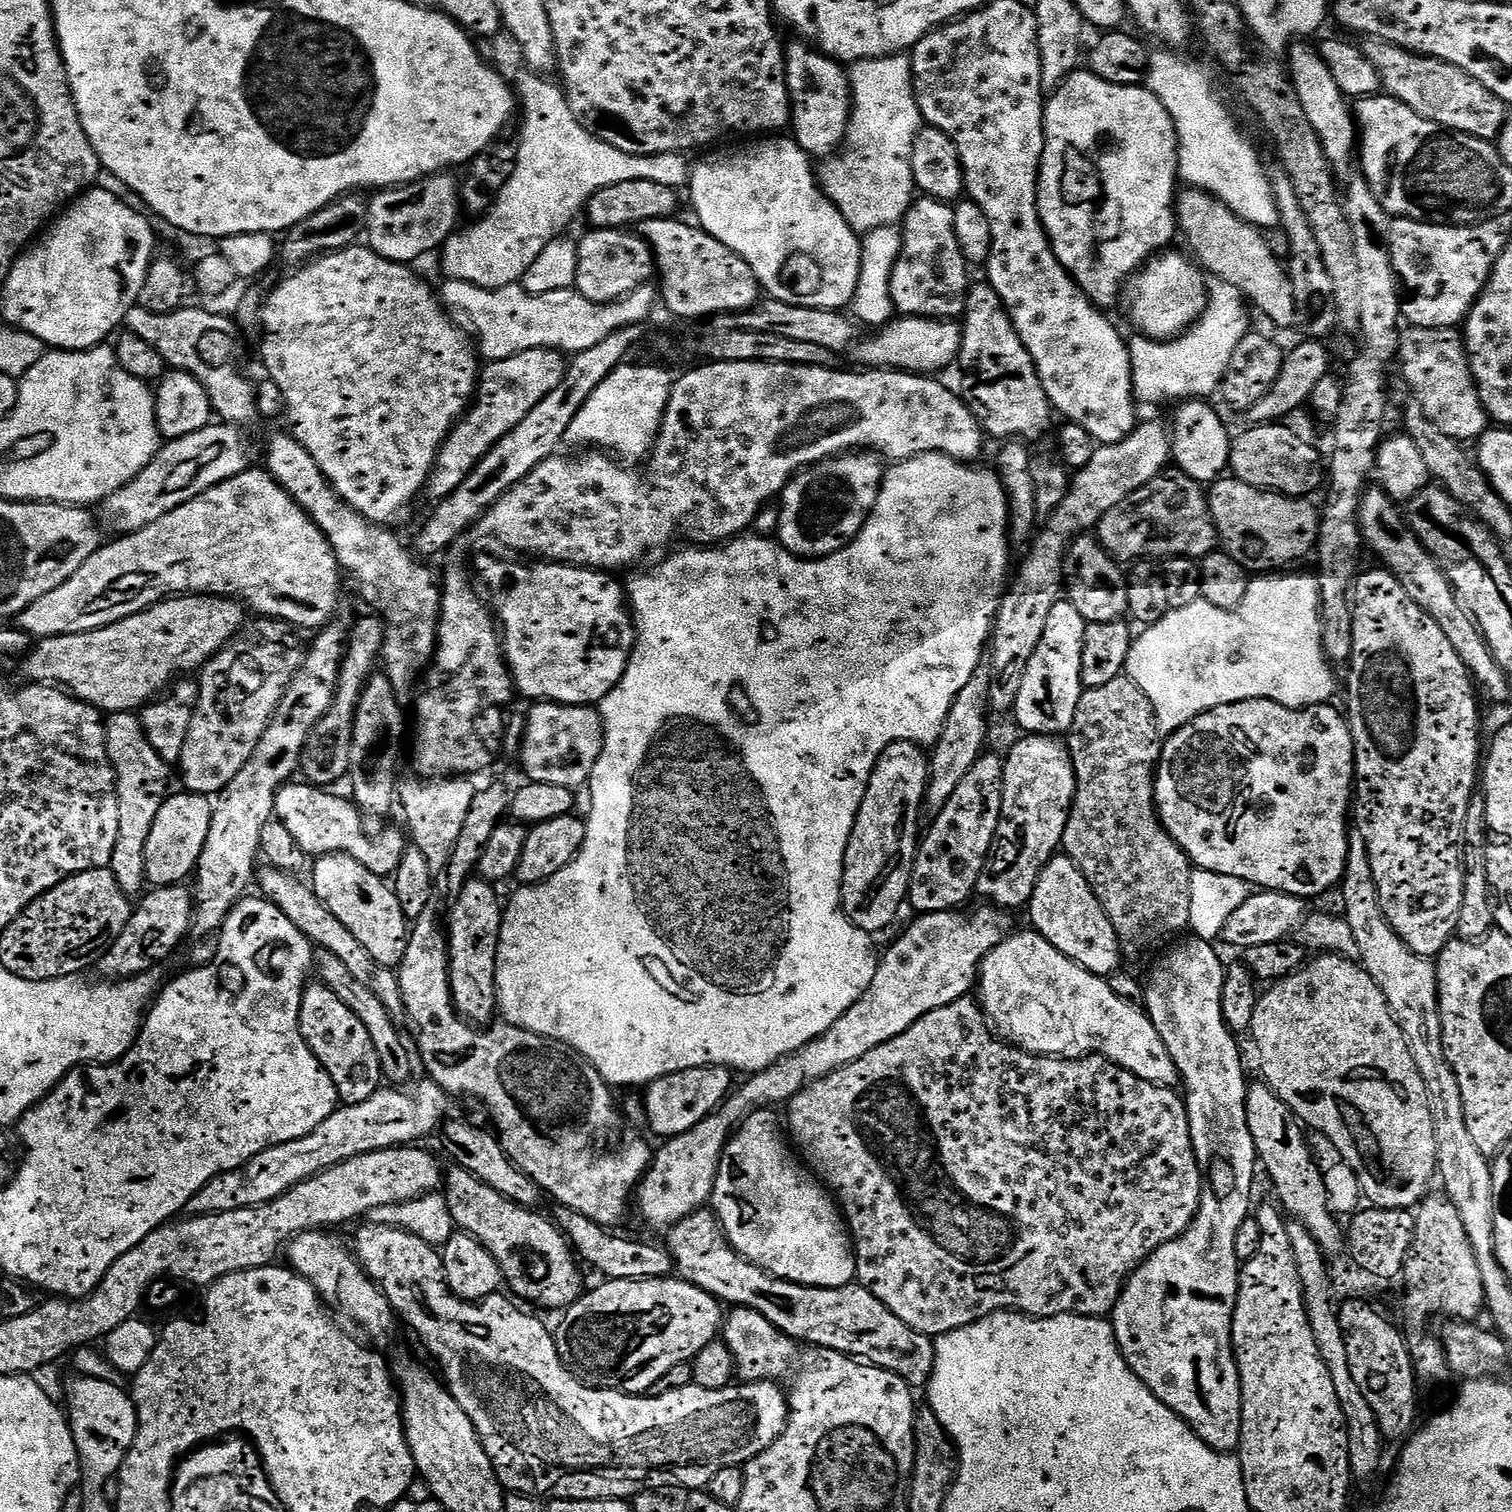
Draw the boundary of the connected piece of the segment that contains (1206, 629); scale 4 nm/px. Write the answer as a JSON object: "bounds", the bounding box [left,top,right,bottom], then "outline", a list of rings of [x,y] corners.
{"bounds":[1124,572,1336,734],"outline":[[[1292,572],[1287,574],[1260,574],[1249,579],[1248,589],[1239,604],[1234,608],[1219,608],[1203,598],[1190,602],[1190,606],[1173,608],[1166,613],[1157,624],[1149,624],[1144,632],[1135,637],[1130,646],[1130,654],[1124,663],[1124,672],[1137,686],[1150,698],[1150,702],[1156,711],[1156,722],[1164,734],[1171,734],[1180,729],[1183,724],[1189,724],[1196,716],[1203,712],[1209,712],[1223,704],[1233,704],[1243,700],[1273,700],[1287,708],[1313,708],[1316,704],[1329,703],[1336,692],[1336,676],[1333,665],[1329,663],[1327,654],[1323,650],[1323,626],[1321,624],[1320,590],[1319,582],[1315,575],[1307,576],[1304,572]]]}

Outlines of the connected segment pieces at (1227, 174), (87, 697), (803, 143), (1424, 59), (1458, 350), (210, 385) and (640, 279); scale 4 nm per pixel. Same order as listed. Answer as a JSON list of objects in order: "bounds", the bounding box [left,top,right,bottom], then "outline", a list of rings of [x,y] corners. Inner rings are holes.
[{"bounds":[1146,50,1280,230],"outline":[[[1172,50],[1153,51],[1147,66],[1146,84],[1166,106],[1176,127],[1180,142],[1179,179],[1185,185],[1201,188],[1217,196],[1238,218],[1255,228],[1269,230],[1280,222],[1278,206],[1274,202],[1272,184],[1266,168],[1260,165],[1256,148],[1244,137],[1236,125],[1230,109],[1216,93],[1208,72],[1196,60],[1187,60],[1184,54]]]},{"bounds":[26,594,246,714],"outline":[[[176,594],[151,605],[145,612],[139,612],[105,628],[41,639],[26,657],[27,679],[37,684],[63,686],[77,700],[86,701],[104,714],[140,710],[157,699],[173,683],[172,676],[192,674],[192,671],[195,673],[211,661],[216,653],[244,627],[246,623],[244,612],[246,613],[245,605],[236,598]]]},{"bounds":[784,42,852,158],"outline":[[[804,42],[788,44],[784,73],[788,76],[788,96],[792,100],[791,131],[794,139],[809,157],[827,158],[837,151],[844,143],[844,135],[848,132],[848,122],[852,118],[852,90],[848,84],[847,71],[837,61],[831,60],[823,52]]]},{"bounds":[1363,40,1506,142],"outline":[[[1389,40],[1363,41],[1364,57],[1380,75],[1383,91],[1395,100],[1401,100],[1410,110],[1422,118],[1454,132],[1465,132],[1492,142],[1497,139],[1504,125],[1506,105],[1482,82],[1478,82],[1466,70],[1450,62],[1442,62],[1433,56],[1422,56],[1419,52],[1408,52],[1391,44]]]},{"bounds":[1398,327,1490,442],"outline":[[[1405,327],[1398,336],[1398,365],[1408,388],[1413,392],[1415,403],[1422,406],[1422,410],[1435,418],[1436,425],[1450,438],[1461,442],[1479,441],[1483,432],[1490,427],[1490,417],[1484,411],[1484,404],[1480,401],[1480,389],[1476,379],[1472,376],[1472,367],[1468,364],[1468,352],[1464,349],[1463,335],[1456,328],[1413,328]]]},{"bounds":[124,306,257,426],"outline":[[[177,306],[166,312],[151,312],[142,307],[134,307],[126,314],[124,324],[127,331],[143,342],[148,342],[161,355],[165,365],[177,372],[188,372],[206,390],[212,403],[213,413],[223,423],[233,426],[247,426],[252,419],[257,419],[256,384],[244,377],[240,369],[240,340],[242,333],[231,315],[223,316],[220,312],[207,312],[204,308]]]},{"bounds":[574,228,654,304],"outline":[[[598,228],[595,229],[594,235],[604,241],[597,248],[590,249],[588,256],[586,252],[574,285],[575,291],[582,293],[587,300],[609,304],[622,299],[623,296],[629,296],[653,279],[654,257],[647,247],[639,248],[628,240],[616,240],[622,236],[619,228]]]}]

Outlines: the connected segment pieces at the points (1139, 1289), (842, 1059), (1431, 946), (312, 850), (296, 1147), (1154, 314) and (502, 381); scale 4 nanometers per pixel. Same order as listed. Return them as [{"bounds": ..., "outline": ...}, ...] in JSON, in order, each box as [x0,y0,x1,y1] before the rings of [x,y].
[{"bounds":[1110,1195,1250,1454],"outline":[[[1205,1195],[1204,1205],[1193,1215],[1189,1227],[1176,1240],[1167,1241],[1150,1252],[1128,1277],[1110,1313],[1110,1323],[1116,1329],[1116,1344],[1132,1373],[1167,1408],[1181,1416],[1202,1442],[1215,1452],[1229,1454],[1240,1446],[1240,1375],[1232,1350],[1232,1315],[1240,1289],[1242,1261],[1234,1254],[1234,1238],[1238,1238],[1238,1226],[1249,1216],[1250,1212],[1243,1206],[1233,1211],[1219,1198]]]},{"bounds":[634,906,1013,1230],"outline":[[[984,906],[973,916],[963,916],[963,911],[949,910],[946,912],[926,912],[917,915],[917,920],[897,938],[888,953],[883,953],[879,961],[876,977],[872,979],[871,986],[864,991],[864,996],[830,1030],[826,1030],[816,1039],[811,1040],[805,1048],[797,1052],[791,1052],[784,1056],[776,1064],[762,1072],[749,1075],[744,1085],[737,1087],[729,1095],[728,1099],[705,1118],[696,1128],[683,1132],[681,1136],[671,1137],[668,1144],[661,1152],[655,1153],[654,1159],[643,1180],[640,1181],[634,1193],[634,1208],[640,1211],[640,1216],[648,1224],[656,1228],[667,1230],[680,1220],[685,1220],[693,1212],[699,1212],[712,1199],[712,1187],[716,1185],[716,1171],[720,1169],[720,1155],[724,1153],[724,1145],[728,1143],[734,1129],[743,1121],[749,1112],[763,1109],[765,1106],[783,1105],[785,1102],[803,1092],[806,1085],[814,1080],[821,1080],[837,1068],[845,1068],[847,1064],[853,1064],[862,1054],[870,1054],[878,1046],[888,1044],[898,1034],[910,1030],[918,1018],[930,1014],[930,1010],[938,1010],[947,1004],[953,1004],[956,1000],[963,1000],[973,991],[978,980],[980,963],[994,950],[1003,940],[1007,940],[1013,931],[1012,924],[1008,921],[1009,913],[995,906]]]},{"bounds":[1348,566,1482,958],"outline":[[[1375,566],[1369,572],[1361,571],[1351,593],[1353,616],[1353,652],[1350,661],[1352,673],[1348,676],[1348,708],[1352,731],[1356,741],[1356,779],[1354,781],[1354,828],[1364,839],[1370,858],[1370,870],[1376,883],[1380,909],[1388,924],[1402,938],[1414,954],[1435,958],[1448,945],[1457,931],[1460,908],[1466,901],[1464,895],[1464,868],[1460,865],[1460,839],[1464,836],[1464,823],[1468,820],[1468,807],[1472,804],[1472,791],[1477,791],[1478,777],[1482,772],[1482,744],[1480,748],[1480,708],[1476,705],[1477,685],[1462,658],[1443,634],[1438,622],[1422,606],[1402,590],[1395,576],[1383,567]]]},{"bounds":[275,782,406,878],"outline":[[[289,782],[276,794],[275,819],[280,820],[290,832],[294,842],[308,858],[319,858],[332,853],[344,853],[357,859],[374,874],[388,878],[395,873],[400,859],[404,857],[406,836],[391,826],[372,835],[364,829],[363,818],[351,799],[343,800],[332,790],[307,782]]]},{"bounds":[187,1080,450,1216],"outline":[[[421,1080],[413,1092],[402,1092],[406,1090],[396,1086],[384,1086],[366,1098],[366,1102],[337,1107],[317,1128],[310,1130],[310,1134],[270,1146],[262,1150],[262,1154],[250,1158],[242,1167],[214,1177],[192,1197],[187,1211],[192,1216],[210,1216],[214,1212],[256,1208],[260,1204],[269,1204],[322,1170],[333,1168],[355,1156],[424,1142],[420,1140],[426,1139],[436,1127],[435,1132],[441,1127],[445,1119],[443,1116],[448,1112],[450,1096],[432,1080]]]},{"bounds":[1126,250,1208,342],"outline":[[[1164,250],[1153,256],[1131,277],[1126,288],[1128,316],[1135,331],[1149,340],[1163,342],[1184,335],[1208,305],[1208,290],[1201,269],[1187,255],[1172,251]]]},{"bounds":[440,348,567,493],"outline":[[[552,348],[523,351],[522,354],[491,361],[481,367],[474,403],[457,421],[441,448],[440,466],[444,468],[442,484],[445,493],[460,486],[497,441],[510,433],[544,398],[564,384],[567,367],[565,355]]]}]

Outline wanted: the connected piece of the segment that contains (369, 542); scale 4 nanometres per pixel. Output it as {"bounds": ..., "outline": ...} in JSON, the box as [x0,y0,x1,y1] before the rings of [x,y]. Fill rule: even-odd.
{"bounds":[296,475,442,694],"outline":[[[324,475],[320,478],[320,488],[316,488],[308,500],[296,501],[326,534],[341,569],[359,581],[363,600],[378,612],[376,614],[384,623],[381,651],[383,659],[388,659],[386,675],[393,684],[393,690],[397,694],[410,691],[420,671],[433,663],[436,650],[442,592],[437,581],[435,584],[433,574],[408,548],[406,550],[402,543],[392,538],[387,527],[370,523],[340,499]],[[412,627],[415,632],[408,640]]]}

